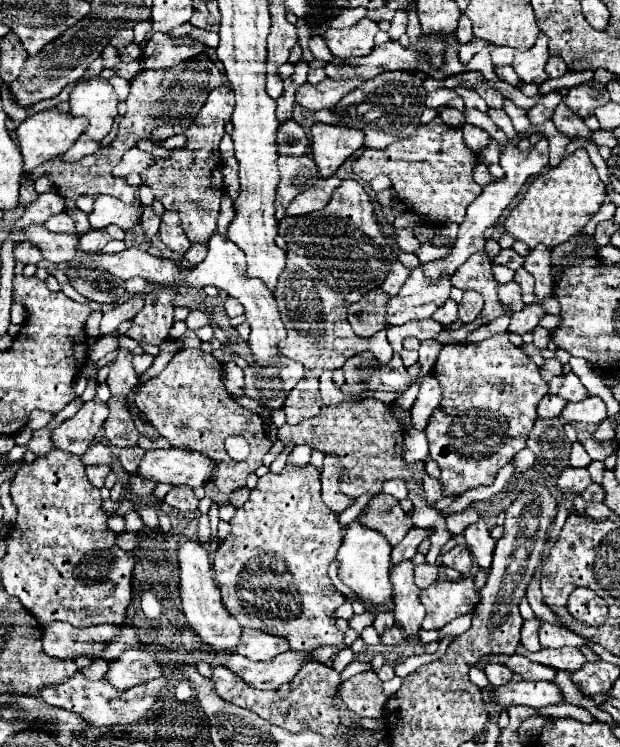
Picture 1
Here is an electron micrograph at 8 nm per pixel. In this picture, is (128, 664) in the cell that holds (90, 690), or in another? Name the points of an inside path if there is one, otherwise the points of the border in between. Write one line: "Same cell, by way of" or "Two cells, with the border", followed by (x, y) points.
Two cells, with the border (105, 678), (108, 679), (108, 682), (116, 690), (127, 690), (135, 685), (162, 677)

